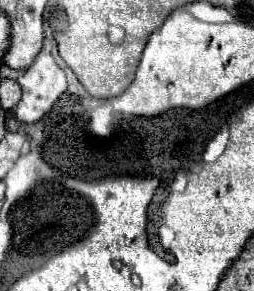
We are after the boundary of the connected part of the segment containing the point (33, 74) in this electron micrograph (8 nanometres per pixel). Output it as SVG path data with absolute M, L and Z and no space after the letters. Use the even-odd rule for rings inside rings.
M46 50L38 54L34 64L24 70L16 82L22 88L22 100L16 106L16 118L24 124L42 120L68 88L64 70Z

